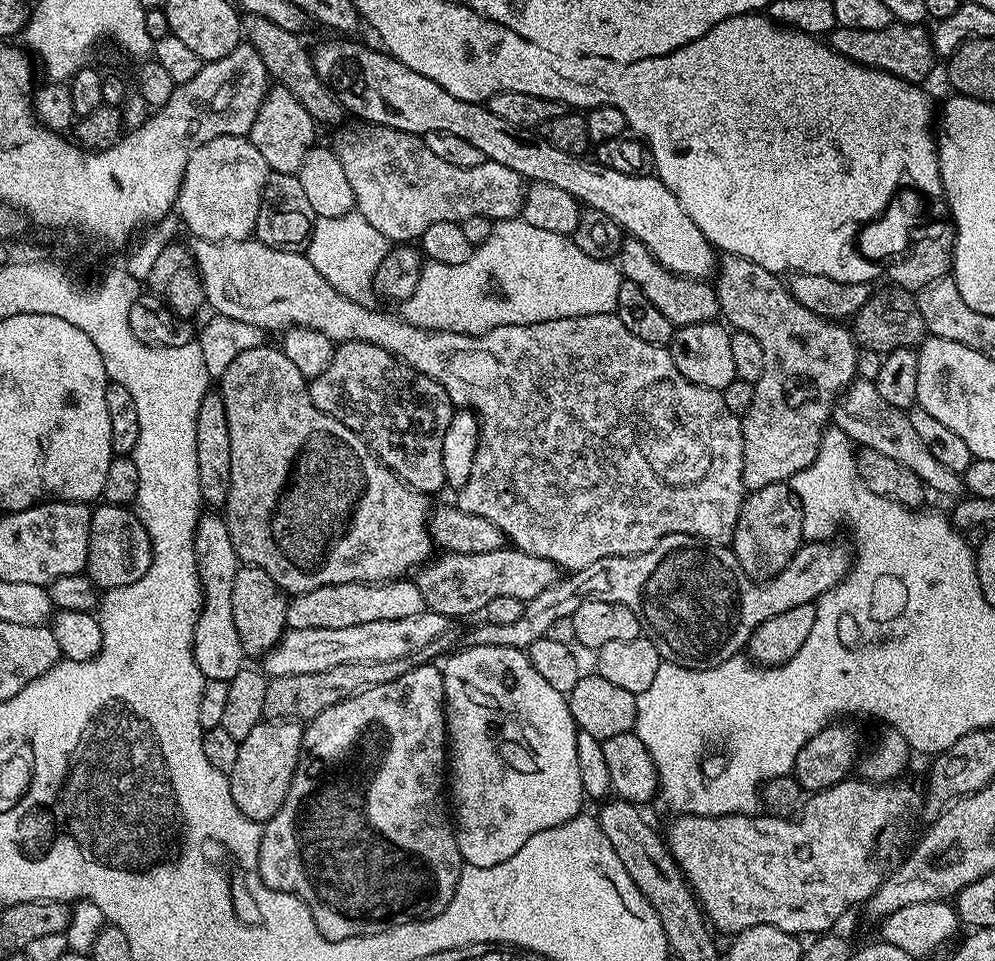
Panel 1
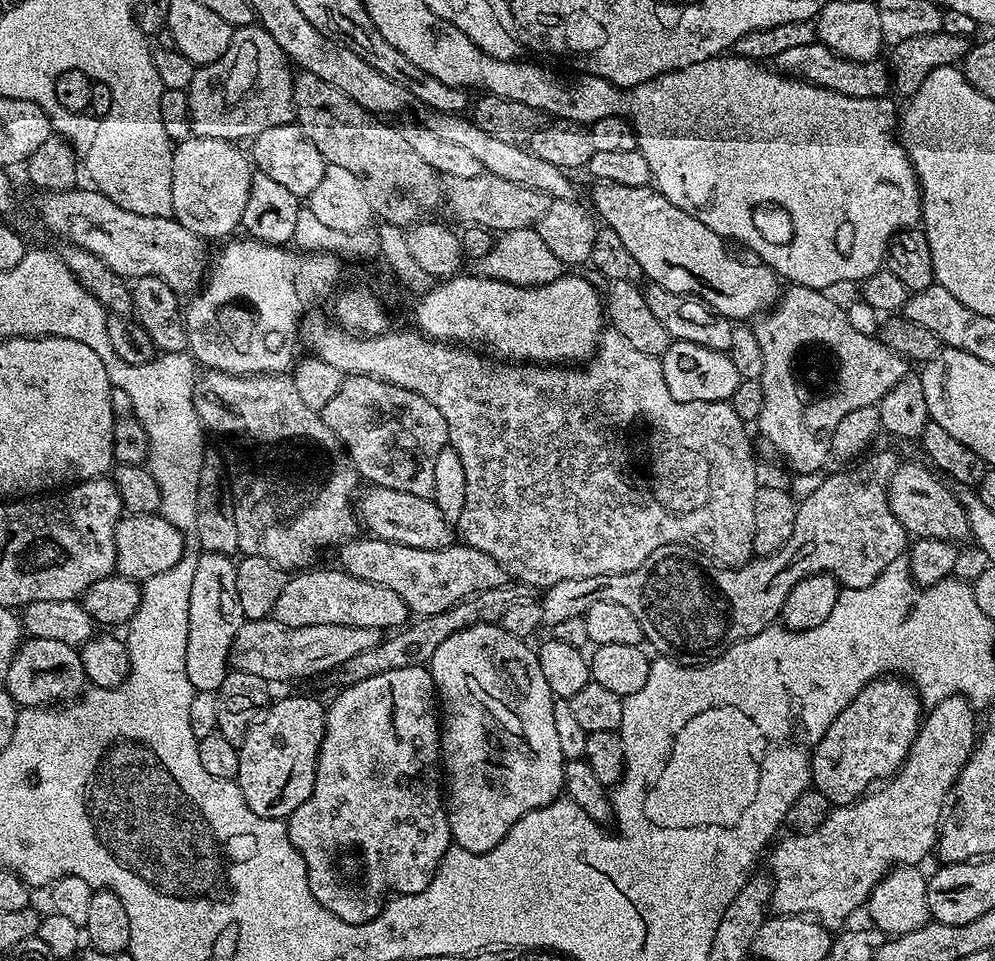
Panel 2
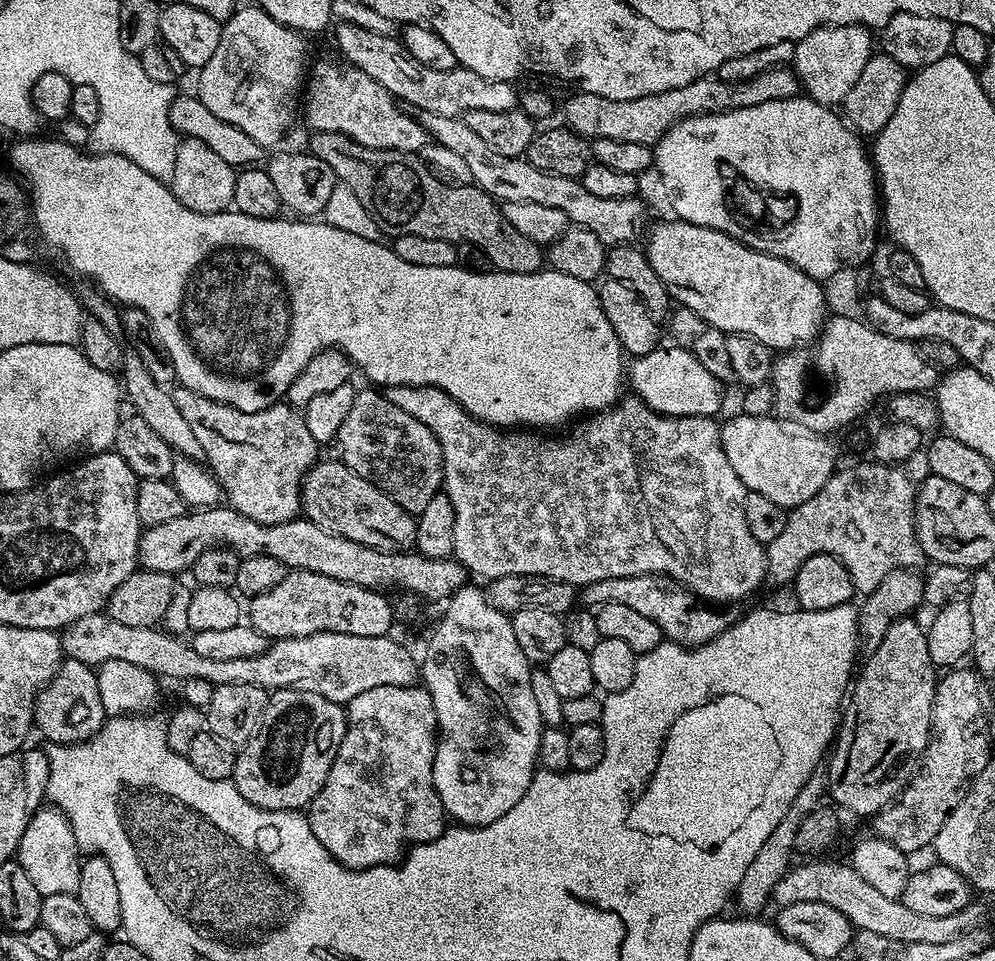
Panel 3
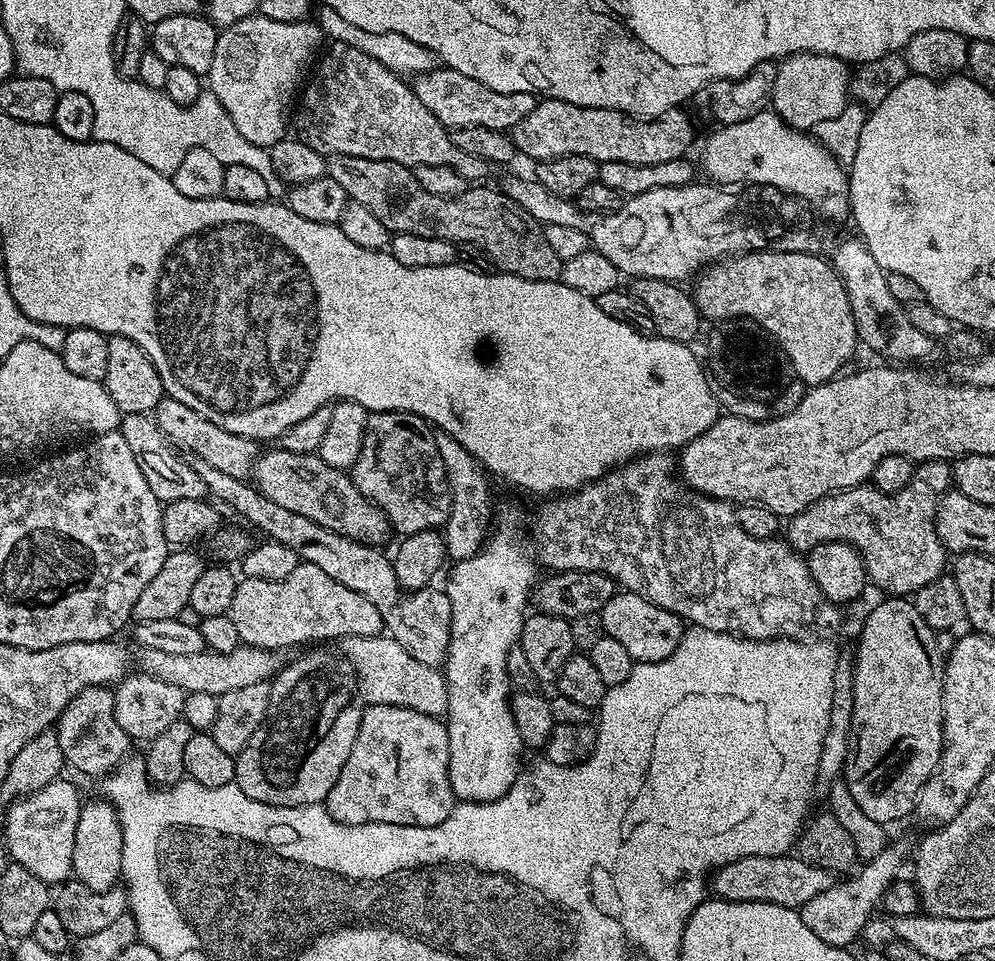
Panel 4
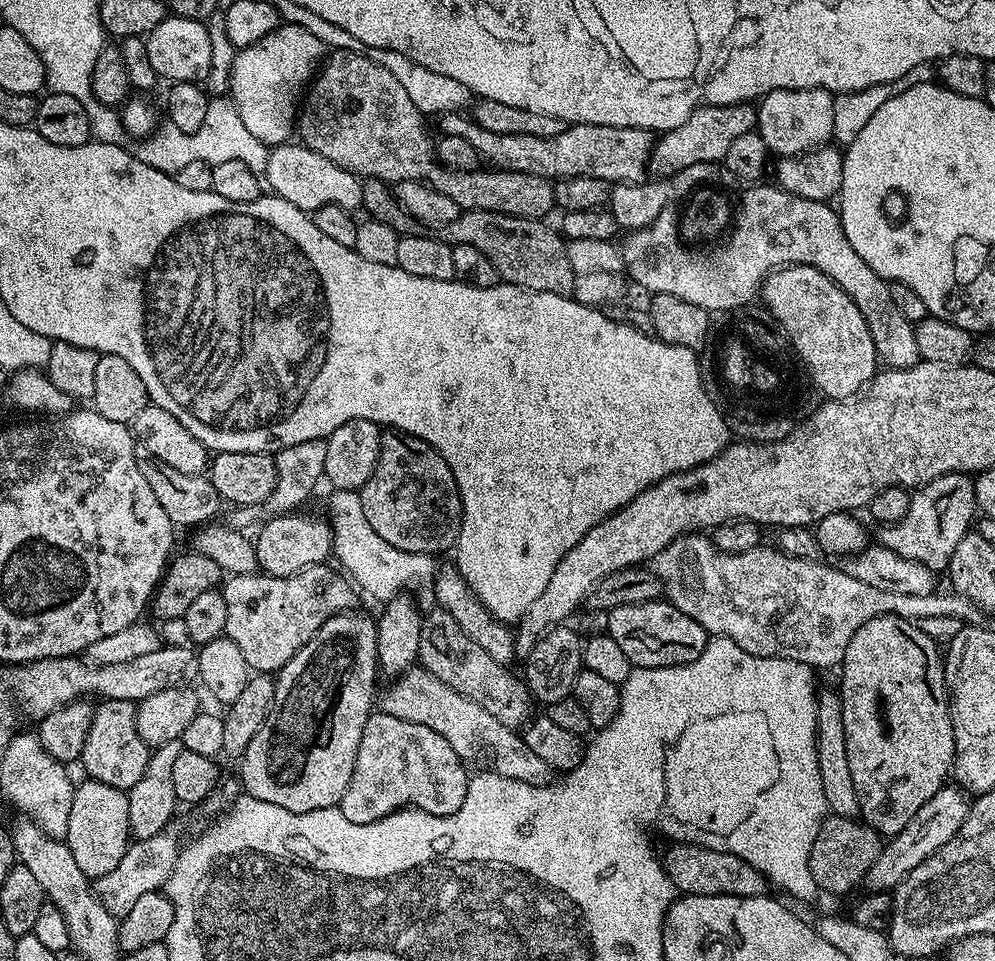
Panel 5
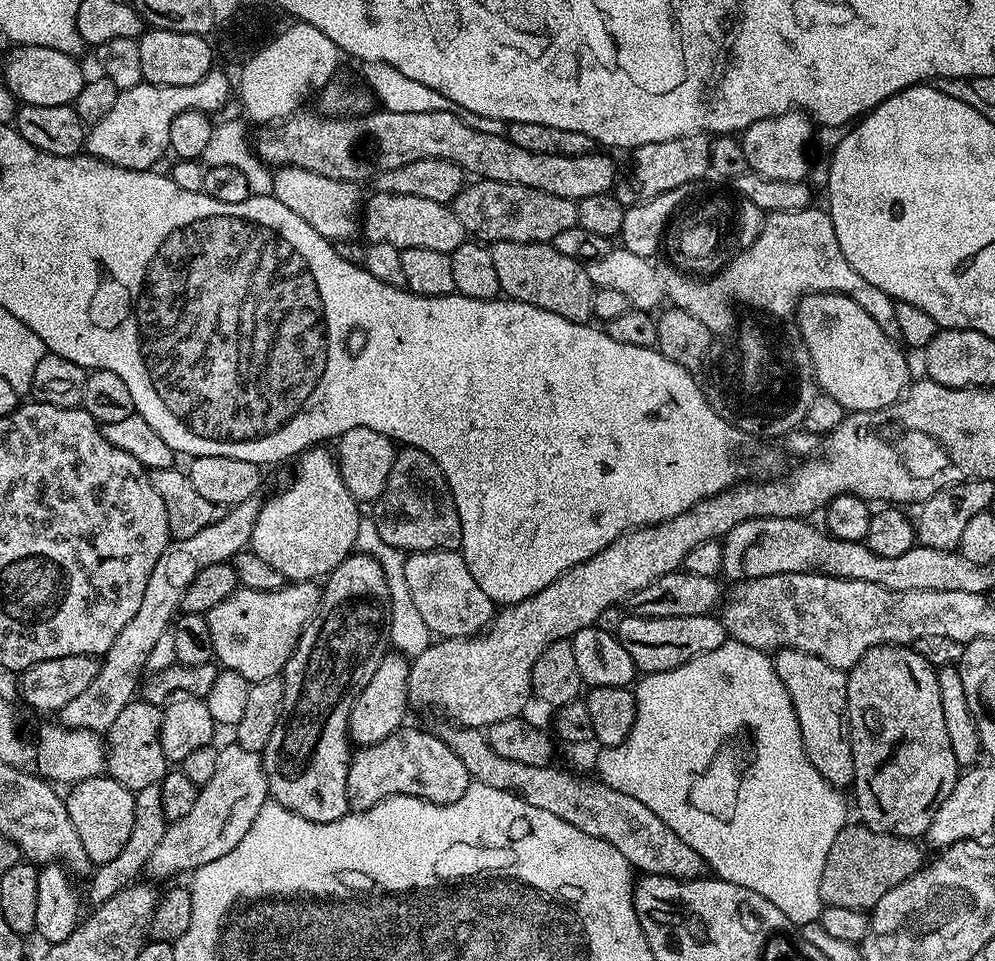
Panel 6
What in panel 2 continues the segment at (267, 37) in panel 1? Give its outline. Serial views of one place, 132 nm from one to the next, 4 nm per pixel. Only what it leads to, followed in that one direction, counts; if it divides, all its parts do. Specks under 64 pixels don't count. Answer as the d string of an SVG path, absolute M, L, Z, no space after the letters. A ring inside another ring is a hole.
M297 71L292 77L292 110L295 123L327 165L344 167L362 182L372 213L381 221L411 226L425 219L431 208L441 207L442 184L438 173L422 162L405 131L367 112L354 98L346 98L338 86L330 86L330 82L322 82L322 78L309 72Z

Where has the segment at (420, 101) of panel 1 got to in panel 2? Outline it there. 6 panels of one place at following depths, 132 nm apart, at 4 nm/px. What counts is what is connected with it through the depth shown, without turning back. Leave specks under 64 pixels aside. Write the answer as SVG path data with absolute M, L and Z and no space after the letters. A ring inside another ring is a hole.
M605 180L591 186L595 215L622 238L626 250L634 254L634 262L651 283L666 286L674 294L696 296L733 322L751 321L780 299L781 277L767 264L743 264L731 256L724 237L710 230L710 226L702 226L686 210L678 210L655 187L618 186Z

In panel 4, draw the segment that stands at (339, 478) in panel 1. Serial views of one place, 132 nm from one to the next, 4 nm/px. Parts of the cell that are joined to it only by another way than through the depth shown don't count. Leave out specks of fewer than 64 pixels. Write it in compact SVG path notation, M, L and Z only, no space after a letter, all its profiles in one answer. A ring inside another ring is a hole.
M166 394L158 402L154 419L164 437L176 446L184 443L192 451L193 457L208 462L210 466L214 466L215 469L225 474L233 475L236 479L244 480L251 477L258 455L257 441L248 440L238 434L230 434L226 430L214 426L214 422L210 422L210 418L202 418L202 414L190 410L190 406L182 406L182 402L178 402Z

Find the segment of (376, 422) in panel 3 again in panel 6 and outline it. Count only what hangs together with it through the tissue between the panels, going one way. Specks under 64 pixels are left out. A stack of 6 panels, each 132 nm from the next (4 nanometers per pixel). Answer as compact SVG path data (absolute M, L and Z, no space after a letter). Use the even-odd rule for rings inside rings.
M404 446L397 451L394 466L390 466L390 478L386 478L386 490L371 505L370 517L376 524L379 537L387 545L396 547L402 553L413 552L455 552L462 542L462 526L458 518L456 503L450 486L434 458L422 450Z

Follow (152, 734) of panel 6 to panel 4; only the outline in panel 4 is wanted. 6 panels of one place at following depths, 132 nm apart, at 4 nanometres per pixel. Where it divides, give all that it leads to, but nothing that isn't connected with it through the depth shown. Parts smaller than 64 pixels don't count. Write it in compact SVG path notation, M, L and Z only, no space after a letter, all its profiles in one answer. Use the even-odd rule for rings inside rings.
M90 686L79 692L56 719L54 731L58 746L62 746L64 763L69 769L77 768L88 776L103 778L129 755L130 737L122 726L118 726L118 718L114 718L115 697L116 693L111 687Z

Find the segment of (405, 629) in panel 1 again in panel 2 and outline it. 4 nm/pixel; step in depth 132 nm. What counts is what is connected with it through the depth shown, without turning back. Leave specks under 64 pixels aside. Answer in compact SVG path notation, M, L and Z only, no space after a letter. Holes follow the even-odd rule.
M269 618L267 620L245 620L244 625L238 630L238 634L234 634L234 642L232 643L232 649L228 655L228 663L235 671L245 672L246 674L258 674L258 678L269 682L275 682L275 680L292 680L295 676L314 676L318 672L331 673L333 670L340 667L342 662L346 662L346 658L354 658L354 654L362 654L362 650L370 650L374 646L378 646L382 639L381 629L367 628L366 626L286 626L285 624L279 624L276 619Z

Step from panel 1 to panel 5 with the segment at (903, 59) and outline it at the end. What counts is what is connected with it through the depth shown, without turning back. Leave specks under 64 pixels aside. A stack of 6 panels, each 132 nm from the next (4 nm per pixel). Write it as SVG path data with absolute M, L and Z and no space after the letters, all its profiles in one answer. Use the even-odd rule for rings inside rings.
M445 112L439 120L439 131L443 135L466 138L466 142L478 150L481 161L488 163L489 160L492 168L507 172L545 176L553 182L589 176L602 178L610 186L639 184L649 175L648 160L652 157L654 136L641 128L570 124L565 126L562 134L542 138L534 134L494 134L490 130L482 130L475 120L460 112Z

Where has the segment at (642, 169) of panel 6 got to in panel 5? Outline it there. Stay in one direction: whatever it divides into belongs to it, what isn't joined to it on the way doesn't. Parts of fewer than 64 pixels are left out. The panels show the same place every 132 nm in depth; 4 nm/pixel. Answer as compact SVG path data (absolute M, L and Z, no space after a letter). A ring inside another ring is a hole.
M751 103L747 104L702 104L695 108L674 130L663 133L653 143L652 157L648 160L648 171L653 177L663 178L673 176L686 166L699 164L718 164L728 159L730 145L742 134L756 128L756 108Z

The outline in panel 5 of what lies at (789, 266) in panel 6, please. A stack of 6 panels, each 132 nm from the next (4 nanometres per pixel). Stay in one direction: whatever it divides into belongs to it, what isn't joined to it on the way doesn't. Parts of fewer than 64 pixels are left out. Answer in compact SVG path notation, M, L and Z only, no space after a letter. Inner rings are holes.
M756 182L751 186L745 187L748 189L745 190L744 197L741 198L740 204L738 200L738 207L735 209L732 226L727 233L726 239L719 246L709 247L712 248L709 252L700 252L704 250L693 250L680 239L678 216L677 213L672 210L658 214L658 216L654 218L654 222L650 222L645 228L637 228L629 231L627 235L625 235L628 237L625 238L624 244L621 243L619 245L620 253L624 259L623 271L626 273L627 279L631 281L633 285L641 284L641 286L648 291L648 294L674 294L674 298L683 298L685 302L694 302L694 306L702 306L710 314L719 314L722 312L733 312L735 308L743 308L751 305L753 301L755 301L752 299L754 299L755 296L757 299L757 297L761 295L764 282L767 280L769 272L775 272L778 268L787 268L790 264L814 266L818 270L822 270L822 274L826 274L830 277L831 280L848 295L850 302L854 302L854 306L858 306L858 310L862 310L862 318L866 318L866 326L870 326L870 338L874 338L874 346L876 347L876 355L879 363L883 365L884 368L909 368L910 366L920 363L921 358L918 354L918 338L916 337L914 325L906 318L902 318L901 312L898 311L898 306L894 306L894 302L890 298L890 290L888 289L889 281L884 280L878 274L874 274L874 270L870 270L870 266L866 266L866 262L862 262L862 258L858 255L857 251L854 250L854 246L850 246L850 238L846 238L846 230L842 230L839 211L837 211L831 203L822 200L811 200L810 198L798 198L798 194L790 194L785 188L779 187L775 183L764 183L765 182Z

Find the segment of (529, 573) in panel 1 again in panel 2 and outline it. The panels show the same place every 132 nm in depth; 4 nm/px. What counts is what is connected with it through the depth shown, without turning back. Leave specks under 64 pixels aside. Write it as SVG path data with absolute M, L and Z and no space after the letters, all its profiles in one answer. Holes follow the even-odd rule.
M349 539L339 549L339 567L354 578L386 586L386 590L394 590L394 594L406 602L409 613L420 618L442 614L455 608L458 602L476 596L482 590L494 590L510 580L510 576L504 573L507 572L505 565L490 558L490 554L463 542L453 542L449 548L438 550L418 550L414 546L367 539Z

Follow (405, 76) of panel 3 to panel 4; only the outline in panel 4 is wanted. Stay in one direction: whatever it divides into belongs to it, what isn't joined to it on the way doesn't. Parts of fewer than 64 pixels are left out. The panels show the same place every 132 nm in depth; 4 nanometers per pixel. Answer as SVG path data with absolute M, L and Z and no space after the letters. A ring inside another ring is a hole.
M438 66L434 70L415 77L411 81L414 94L422 101L422 106L442 122L449 130L466 126L486 126L486 130L508 132L538 103L531 92L515 92L502 94L498 90L490 90L490 86L482 86L482 82L474 82L474 78L466 78L466 74L458 74L458 70Z

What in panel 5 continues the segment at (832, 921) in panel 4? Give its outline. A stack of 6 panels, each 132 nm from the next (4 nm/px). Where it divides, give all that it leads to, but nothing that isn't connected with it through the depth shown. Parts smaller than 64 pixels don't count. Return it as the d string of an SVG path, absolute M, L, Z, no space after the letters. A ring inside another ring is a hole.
M959 786L940 788L938 794L934 794L934 798L930 798L930 802L926 802L926 806L922 806L922 810L918 810L918 814L910 818L910 822L906 822L904 829L881 847L874 866L870 866L868 871L867 887L872 890L895 889L896 885L906 878L906 874L914 870L914 866L926 862L926 858L930 858L934 850L946 846L946 842L950 842L950 838L958 834L962 822L966 822L969 807L970 800L963 788Z

